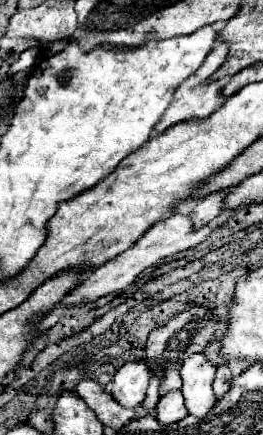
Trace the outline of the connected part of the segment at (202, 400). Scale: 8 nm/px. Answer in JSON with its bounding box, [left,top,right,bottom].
[181,354,217,418]

